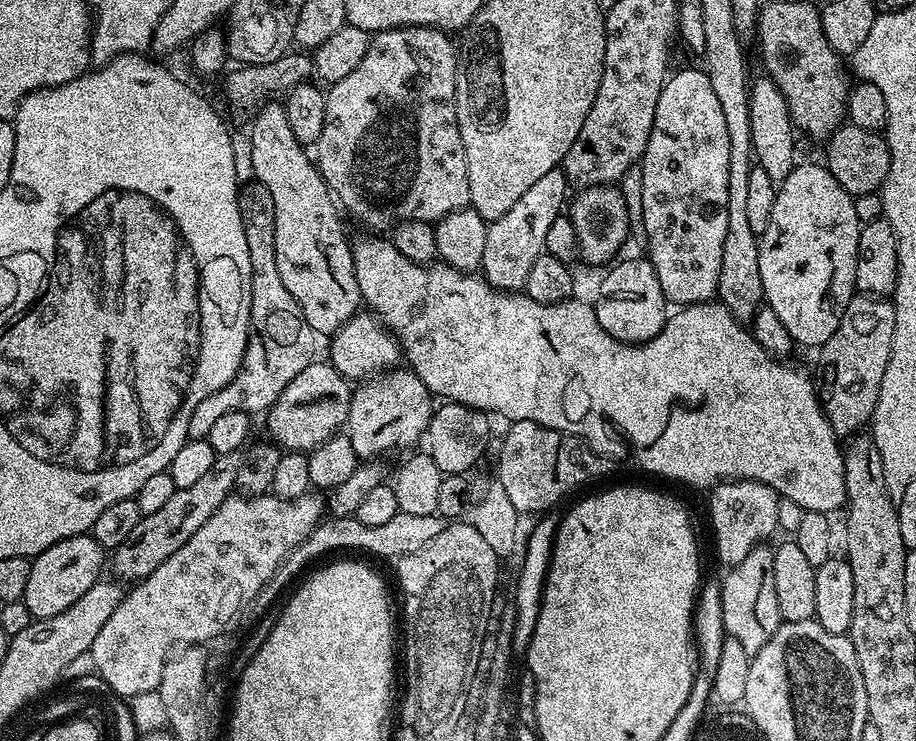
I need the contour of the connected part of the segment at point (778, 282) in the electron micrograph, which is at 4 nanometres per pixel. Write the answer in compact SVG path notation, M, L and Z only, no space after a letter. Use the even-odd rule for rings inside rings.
M797 163L794 171L785 180L779 181L769 225L759 235L758 271L762 273L762 290L767 307L778 314L782 326L790 330L790 338L797 345L819 349L830 334L838 330L838 322L842 322L842 314L856 292L854 262L861 227L858 214L854 214L854 197L828 173L823 163Z

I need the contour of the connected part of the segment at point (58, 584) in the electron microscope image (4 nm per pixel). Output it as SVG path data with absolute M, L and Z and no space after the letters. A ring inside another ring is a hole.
M85 534L62 538L62 542L54 542L54 546L31 557L31 561L30 579L26 581L23 601L33 620L45 620L74 606L90 586L97 584L102 576L100 567L106 564L106 552L91 534Z

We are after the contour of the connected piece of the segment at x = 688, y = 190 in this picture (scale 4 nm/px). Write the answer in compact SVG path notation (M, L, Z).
M684 68L681 72L673 71L664 81L664 88L658 94L658 106L654 110L654 126L646 142L646 150L639 163L642 170L642 214L644 215L643 239L648 239L647 259L652 261L658 274L658 286L662 286L665 301L672 306L705 304L716 296L718 274L722 270L722 242L726 242L726 218L728 217L728 175L730 174L730 134L726 130L726 118L722 114L722 105L710 86L708 73L696 68Z

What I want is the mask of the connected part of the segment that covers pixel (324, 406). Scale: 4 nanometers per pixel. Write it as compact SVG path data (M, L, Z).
M320 358L313 359L311 364L306 366L306 370L302 370L302 374L298 374L286 386L286 390L282 390L282 394L274 402L274 406L268 409L266 419L268 419L268 432L273 441L281 449L290 452L309 453L312 449L323 444L330 436L337 435L345 427L348 419L348 411L350 410L350 398L352 397L352 388L349 381L344 379L341 372L337 370L331 362L320 361Z

